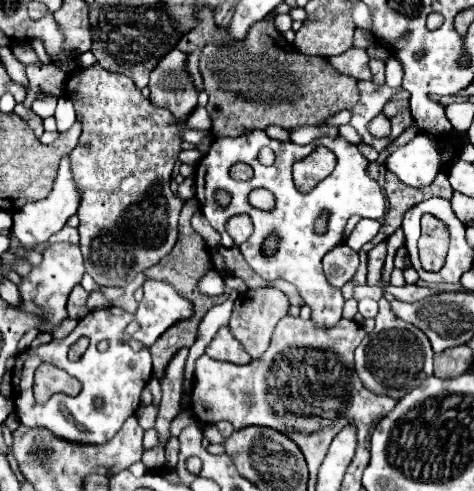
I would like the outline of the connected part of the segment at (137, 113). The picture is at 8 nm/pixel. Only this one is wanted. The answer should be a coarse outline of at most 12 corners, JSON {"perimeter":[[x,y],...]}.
{"perimeter":[[68,74],[80,250],[126,286],[178,238],[180,124],[128,76]]}

